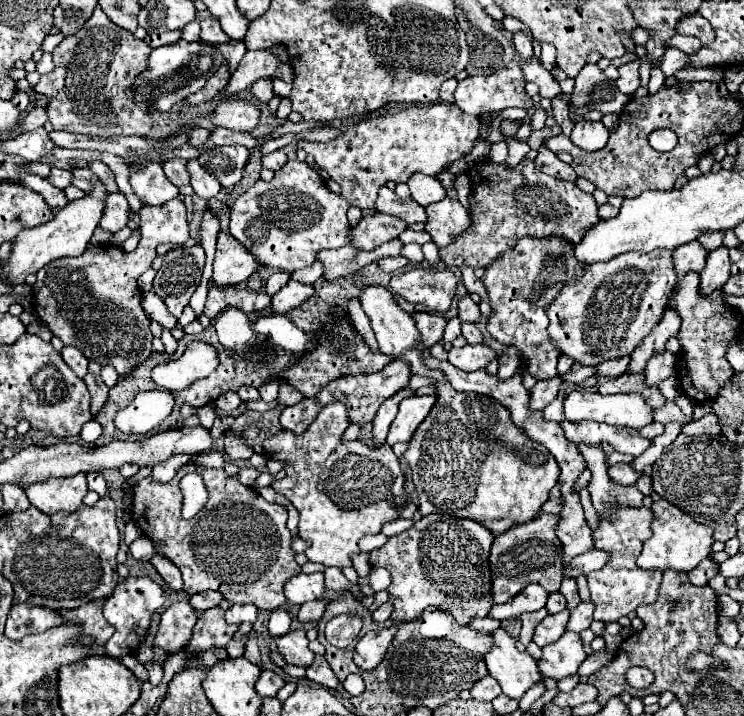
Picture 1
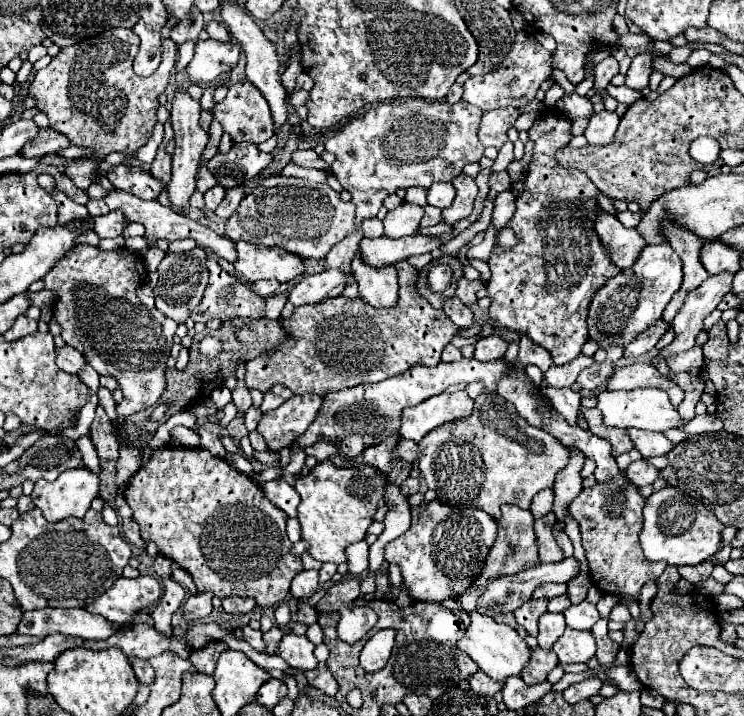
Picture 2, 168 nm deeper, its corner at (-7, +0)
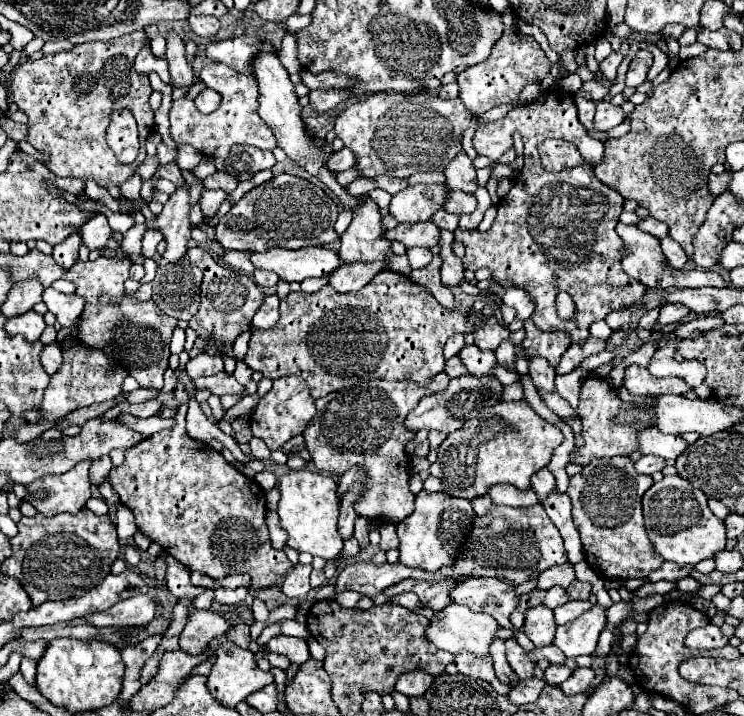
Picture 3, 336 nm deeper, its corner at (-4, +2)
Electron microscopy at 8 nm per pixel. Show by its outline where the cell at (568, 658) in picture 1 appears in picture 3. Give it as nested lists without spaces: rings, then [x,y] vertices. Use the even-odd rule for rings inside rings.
[[[593,606],[587,610],[587,614],[579,616],[573,622],[567,622],[563,626],[557,626],[553,644],[561,648],[561,652],[567,658],[577,658],[581,654],[593,654],[599,634],[607,626],[607,608]]]

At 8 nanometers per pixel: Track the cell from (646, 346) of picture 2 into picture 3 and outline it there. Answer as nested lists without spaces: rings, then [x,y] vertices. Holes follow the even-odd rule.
[[[665,304],[665,306],[661,306],[661,316],[657,320],[657,330],[665,328],[667,324],[673,324],[673,322],[685,318],[689,312],[691,310],[685,304]]]

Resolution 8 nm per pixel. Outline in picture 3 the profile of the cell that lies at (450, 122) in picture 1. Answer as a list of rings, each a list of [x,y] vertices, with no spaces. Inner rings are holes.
[[[379,92],[367,98],[361,98],[353,106],[349,106],[343,114],[335,118],[335,134],[345,142],[349,150],[357,156],[357,168],[363,176],[375,178],[381,174],[409,178],[415,172],[435,172],[445,170],[445,166],[459,154],[461,134],[471,122],[471,112],[463,106],[461,98],[443,100],[437,94],[421,92],[421,94],[397,94],[397,92]]]

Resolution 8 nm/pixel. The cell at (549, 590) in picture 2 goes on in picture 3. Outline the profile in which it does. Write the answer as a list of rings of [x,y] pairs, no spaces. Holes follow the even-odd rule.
[[[561,564],[561,566],[553,566],[551,570],[545,570],[541,576],[539,576],[539,584],[537,588],[539,590],[549,590],[551,586],[563,586],[563,588],[569,588],[569,584],[575,580],[575,570],[573,570],[573,564]]]

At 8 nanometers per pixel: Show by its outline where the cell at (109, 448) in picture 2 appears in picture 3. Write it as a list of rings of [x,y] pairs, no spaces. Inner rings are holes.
[[[101,456],[99,460],[95,460],[91,464],[91,484],[101,486],[109,478],[109,470],[111,470],[111,458],[109,456]]]

